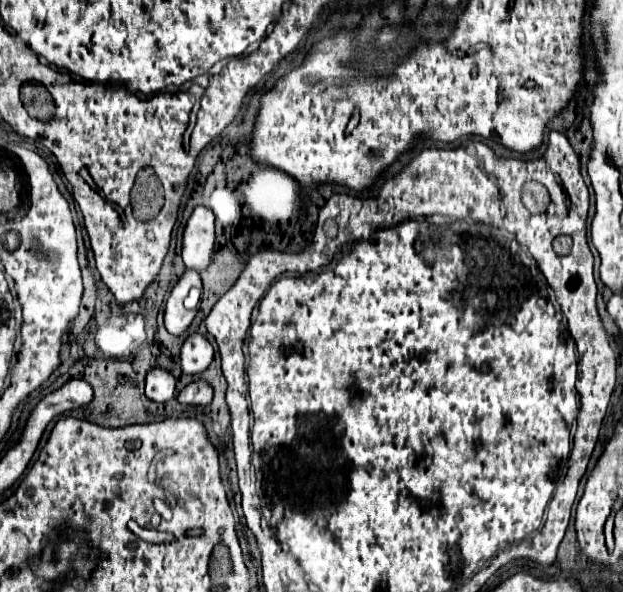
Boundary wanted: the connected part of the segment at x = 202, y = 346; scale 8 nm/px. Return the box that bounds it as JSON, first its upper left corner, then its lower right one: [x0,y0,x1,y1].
[181,333,213,375]

